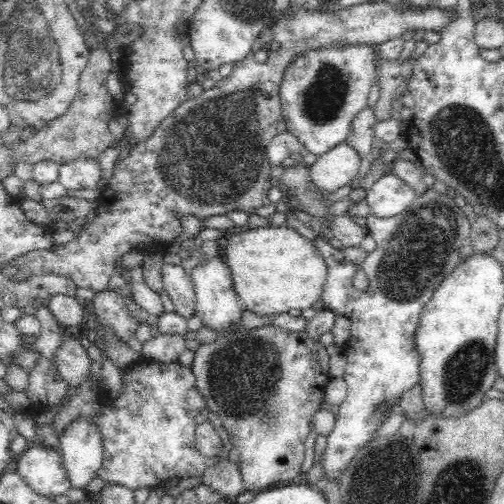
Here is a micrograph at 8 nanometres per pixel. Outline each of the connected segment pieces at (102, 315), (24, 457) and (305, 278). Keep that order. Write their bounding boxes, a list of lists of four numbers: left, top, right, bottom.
[[89,288,140,343],[13,441,72,498],[224,224,327,314]]

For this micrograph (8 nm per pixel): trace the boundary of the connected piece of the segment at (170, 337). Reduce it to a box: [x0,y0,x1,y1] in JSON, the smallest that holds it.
[142,332,186,362]

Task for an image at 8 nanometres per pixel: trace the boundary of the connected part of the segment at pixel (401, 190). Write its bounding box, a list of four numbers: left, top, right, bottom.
[366,171,414,218]

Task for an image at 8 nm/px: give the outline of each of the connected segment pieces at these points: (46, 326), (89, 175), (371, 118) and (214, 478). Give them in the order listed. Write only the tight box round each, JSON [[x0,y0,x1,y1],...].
[[32,306,63,366],[57,157,102,190],[346,106,378,161],[202,459,245,496]]

